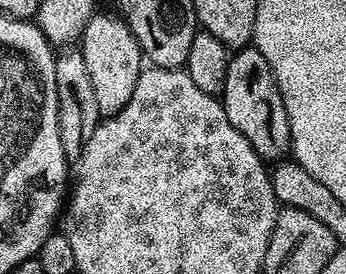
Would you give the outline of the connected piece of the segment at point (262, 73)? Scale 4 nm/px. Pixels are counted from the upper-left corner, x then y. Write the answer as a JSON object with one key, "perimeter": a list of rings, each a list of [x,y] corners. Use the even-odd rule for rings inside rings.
{"perimeter":[[[254,45],[237,50],[229,58],[220,102],[226,111],[226,119],[234,123],[238,132],[246,135],[246,143],[254,147],[254,151],[263,161],[276,163],[289,156],[292,140],[290,123],[286,115],[286,103],[282,103],[281,93],[278,91],[269,64]]]}

